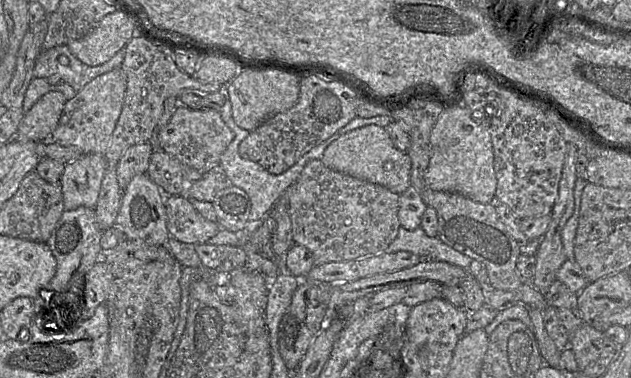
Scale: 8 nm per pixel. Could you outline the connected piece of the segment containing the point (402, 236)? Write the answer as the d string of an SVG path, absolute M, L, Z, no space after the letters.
M421 227L412 231L399 228L396 238L385 252L398 251L408 251L420 256L422 260L447 262L464 269L468 269L473 261L470 257L444 244L438 237L429 237Z

